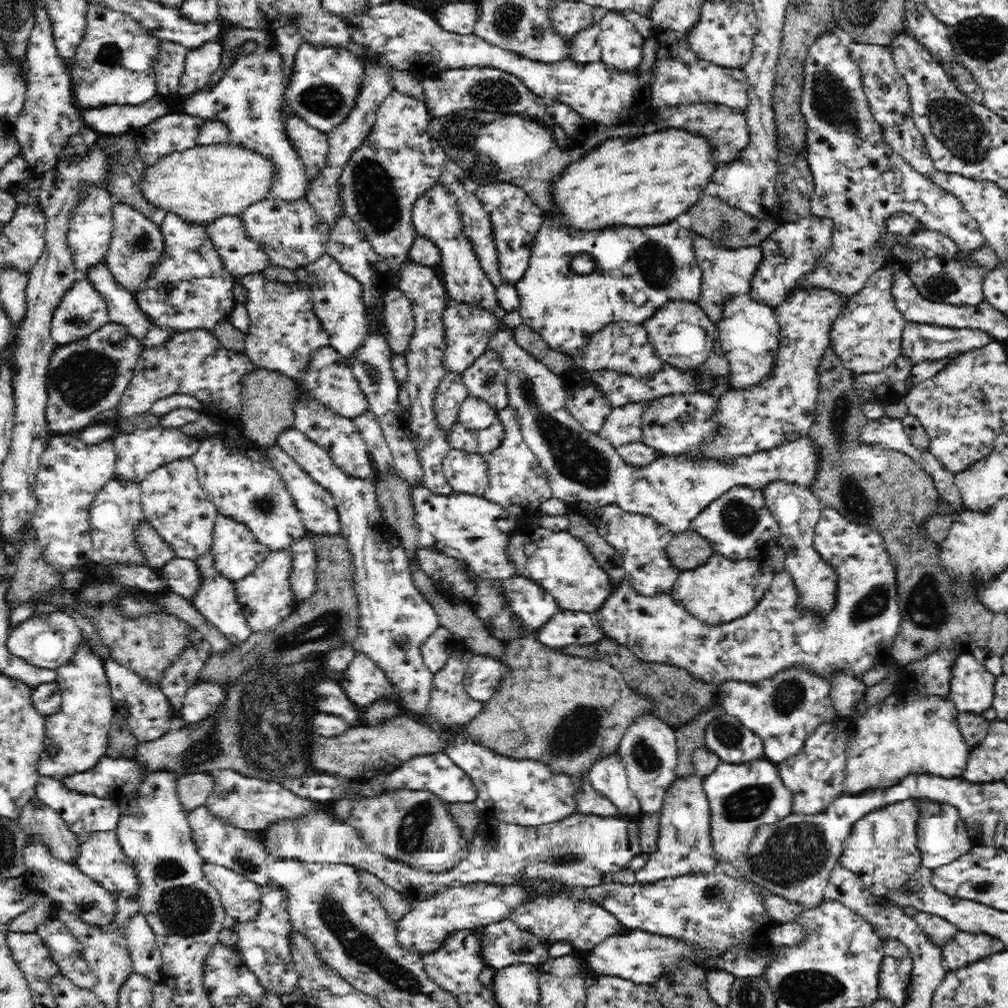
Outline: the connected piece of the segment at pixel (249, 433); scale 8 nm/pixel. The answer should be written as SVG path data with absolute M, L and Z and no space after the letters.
M259 369L245 377L242 386L242 435L254 447L268 448L277 442L277 436L290 427L295 428L293 406L297 403L300 392L297 382L281 373Z

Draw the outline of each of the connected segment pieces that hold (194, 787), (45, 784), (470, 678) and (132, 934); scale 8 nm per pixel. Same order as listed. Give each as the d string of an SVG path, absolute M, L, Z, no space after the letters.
M192 773L180 776L177 782L177 791L184 812L189 814L192 809L204 805L214 788L213 774Z
M43 775L36 784L36 797L50 808L57 811L69 829L80 837L94 832L115 830L120 821L121 809L118 800L102 799L96 795L84 795L70 791L60 779Z
M475 654L468 663L464 687L470 698L488 702L501 686L502 666L498 658Z
M136 912L128 920L126 940L134 973L144 975L153 982L159 982L161 980L161 952L156 944L156 935L141 912Z

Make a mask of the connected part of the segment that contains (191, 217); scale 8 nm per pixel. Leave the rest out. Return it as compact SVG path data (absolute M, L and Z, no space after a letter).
M226 141L220 145L195 146L194 148L170 153L158 162L148 165L140 182L140 191L154 208L164 208L182 219L193 223L208 223L221 216L239 217L246 207L267 198L270 184L274 181L274 162L244 146Z

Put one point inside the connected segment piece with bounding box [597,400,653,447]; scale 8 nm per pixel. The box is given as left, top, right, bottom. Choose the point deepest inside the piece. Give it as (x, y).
(623, 425)

